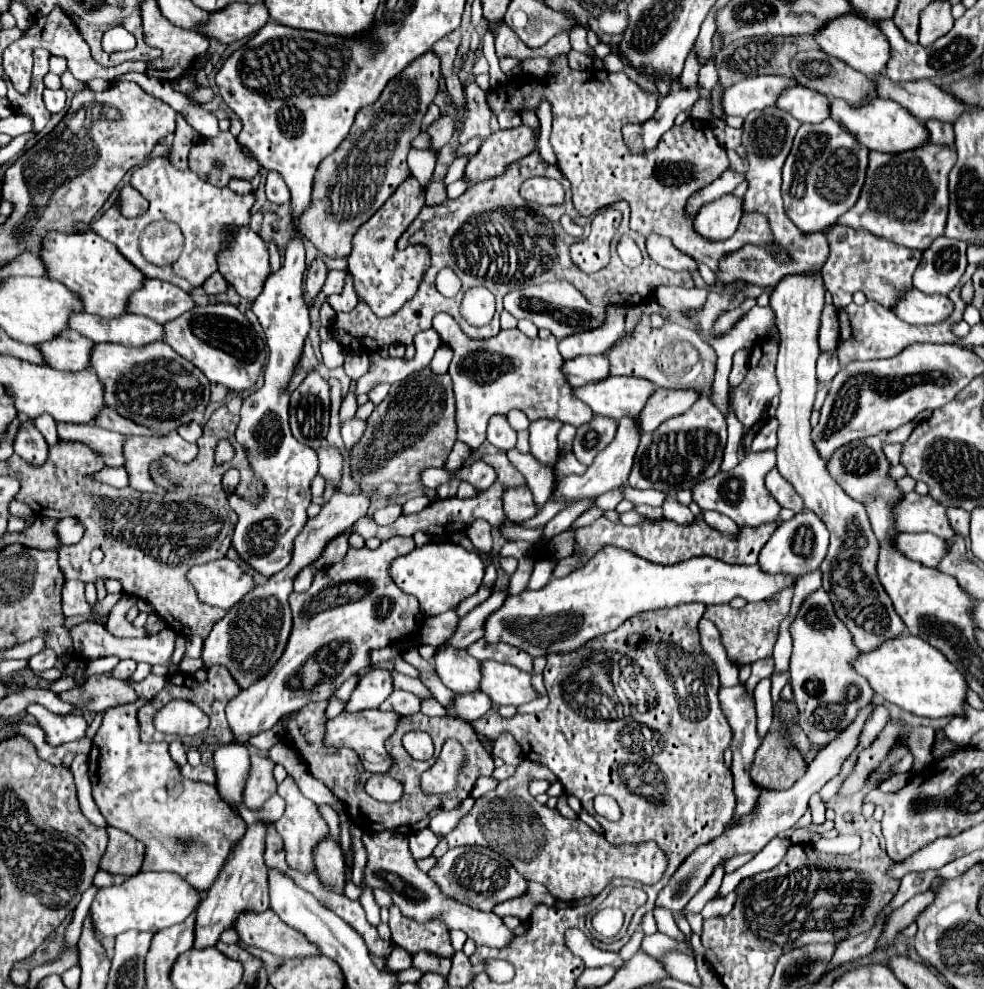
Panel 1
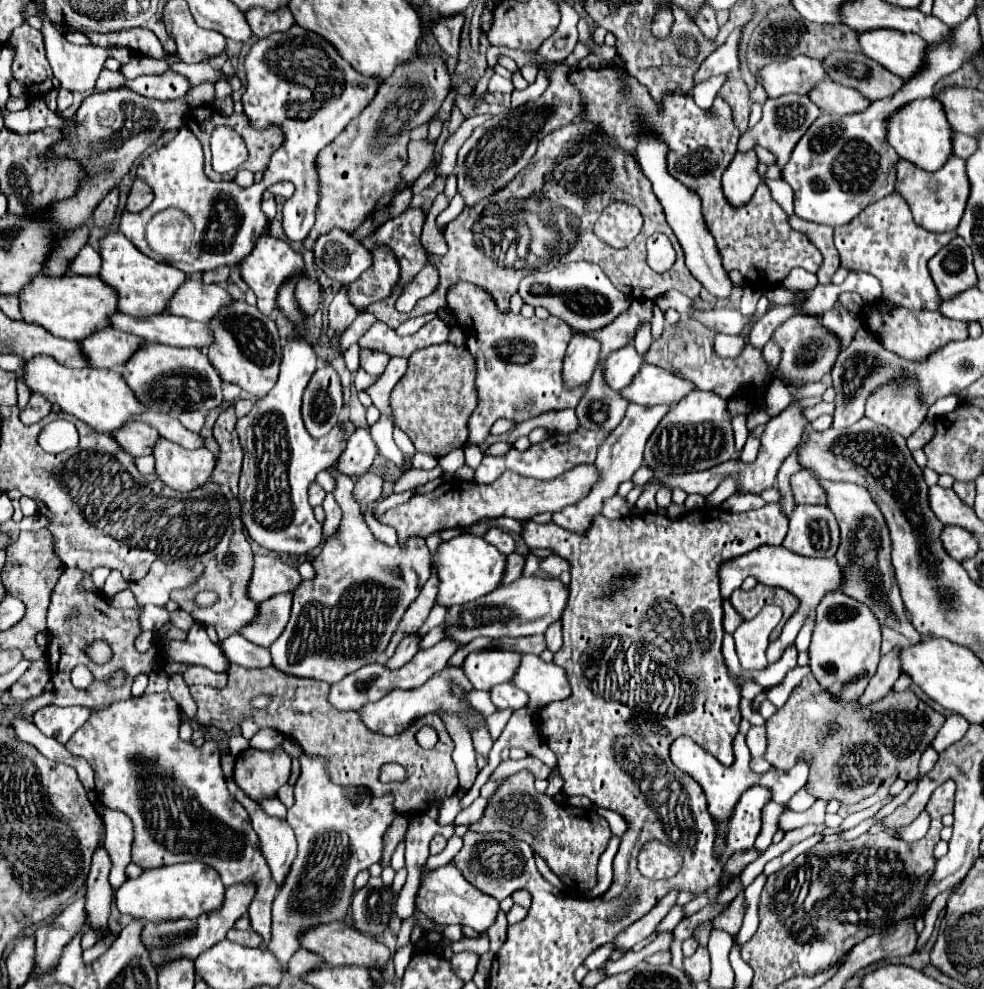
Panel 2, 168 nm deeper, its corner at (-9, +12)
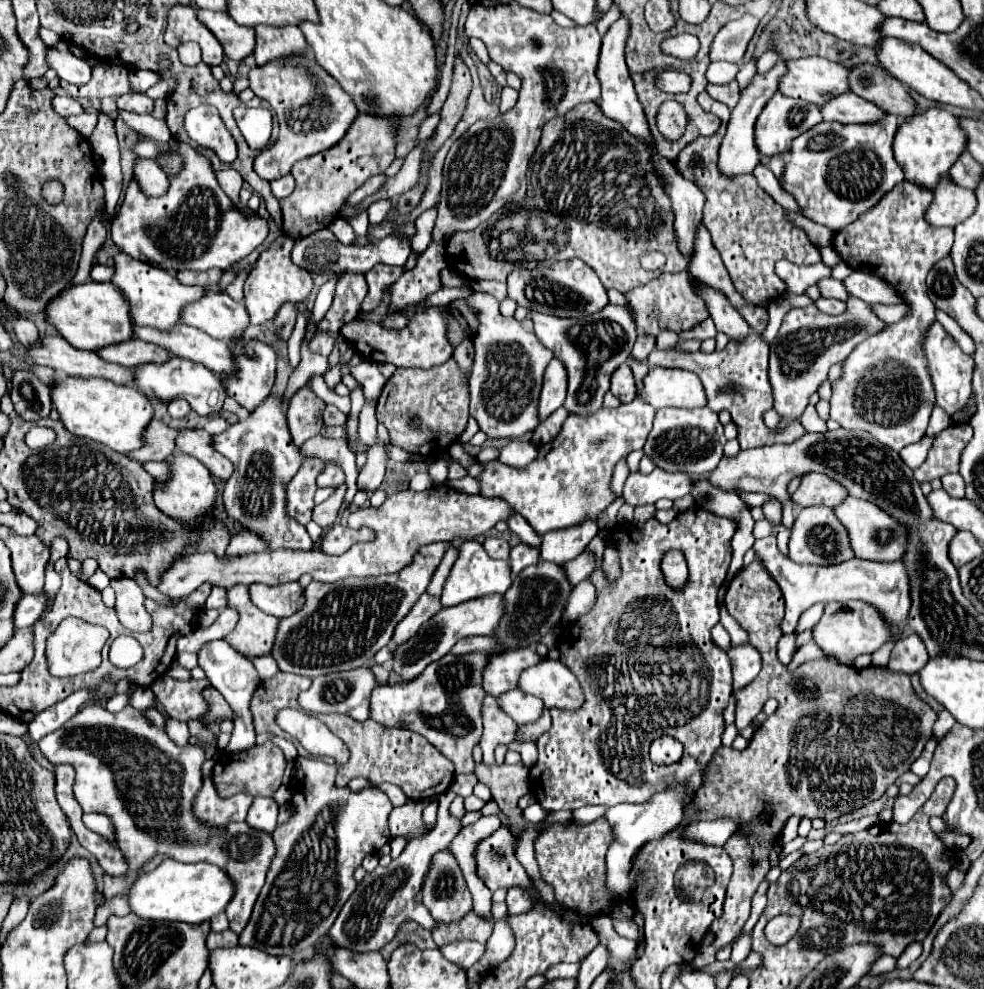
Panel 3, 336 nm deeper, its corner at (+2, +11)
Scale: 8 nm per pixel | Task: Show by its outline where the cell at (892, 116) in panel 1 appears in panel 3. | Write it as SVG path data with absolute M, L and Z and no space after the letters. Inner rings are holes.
M930 107L924 113L914 113L904 119L894 135L894 157L900 163L906 179L924 189L934 189L940 175L948 173L958 155L966 149L964 133L952 113L940 107Z

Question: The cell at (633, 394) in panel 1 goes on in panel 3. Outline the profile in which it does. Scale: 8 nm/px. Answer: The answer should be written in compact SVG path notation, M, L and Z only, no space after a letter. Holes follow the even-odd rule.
M652 367L644 377L644 387L638 391L638 395L654 409L706 405L704 387L698 375L684 369Z

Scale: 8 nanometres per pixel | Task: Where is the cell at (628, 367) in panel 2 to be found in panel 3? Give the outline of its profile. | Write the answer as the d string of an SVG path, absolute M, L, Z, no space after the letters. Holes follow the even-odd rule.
M622 363L614 373L612 373L612 383L610 383L612 395L616 395L622 403L630 403L636 395L636 383L630 367Z

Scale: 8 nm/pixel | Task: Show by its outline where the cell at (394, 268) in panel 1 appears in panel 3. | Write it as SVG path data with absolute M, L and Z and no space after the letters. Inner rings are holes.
M342 275L336 283L332 307L328 309L324 321L320 321L318 331L330 331L332 335L338 335L340 327L358 315L366 293L368 283L364 275Z

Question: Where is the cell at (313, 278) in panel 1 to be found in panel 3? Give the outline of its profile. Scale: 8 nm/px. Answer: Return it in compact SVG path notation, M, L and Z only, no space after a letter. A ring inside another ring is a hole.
M284 303L284 307L280 307L280 311L276 315L276 327L278 327L280 339L290 337L290 333L294 331L294 325L296 325L296 315L298 315L298 307L292 307L292 303Z

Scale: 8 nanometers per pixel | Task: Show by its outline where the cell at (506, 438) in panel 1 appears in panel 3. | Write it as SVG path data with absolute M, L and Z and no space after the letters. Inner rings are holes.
M514 439L500 451L500 461L514 465L514 467L524 467L536 457L536 447L530 441Z

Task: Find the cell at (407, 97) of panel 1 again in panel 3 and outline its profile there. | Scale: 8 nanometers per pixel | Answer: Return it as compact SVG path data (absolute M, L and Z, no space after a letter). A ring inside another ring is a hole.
M358 113L352 127L348 127L348 135L344 135L344 139L336 143L336 147L298 161L292 167L296 189L292 191L292 195L280 201L282 225L286 223L286 237L302 239L318 229L328 227L358 187L362 187L372 175L384 173L396 157L400 123L402 119L376 119L374 115Z

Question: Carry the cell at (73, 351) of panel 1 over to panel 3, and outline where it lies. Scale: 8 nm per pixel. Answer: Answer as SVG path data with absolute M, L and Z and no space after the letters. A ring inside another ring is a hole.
M130 339L128 343L114 343L112 347L102 347L98 351L98 355L104 361L118 363L118 365L124 365L130 369L138 367L142 363L162 363L170 357L166 349L146 343L142 339Z

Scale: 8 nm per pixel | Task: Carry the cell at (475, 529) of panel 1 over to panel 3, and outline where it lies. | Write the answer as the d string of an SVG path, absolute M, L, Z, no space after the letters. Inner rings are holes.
M486 537L484 549L486 549L488 555L494 557L494 559L508 559L508 553L510 553L510 545L508 545L508 541L502 539L502 537Z

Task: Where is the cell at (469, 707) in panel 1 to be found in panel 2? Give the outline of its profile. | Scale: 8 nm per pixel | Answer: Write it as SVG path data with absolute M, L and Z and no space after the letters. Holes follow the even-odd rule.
M499 684L499 686L495 686L495 690L491 690L491 702L499 710L509 708L515 712L515 710L521 710L529 704L529 696L513 684Z

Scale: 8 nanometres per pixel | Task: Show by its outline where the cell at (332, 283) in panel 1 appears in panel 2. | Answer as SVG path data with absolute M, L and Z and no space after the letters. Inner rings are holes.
M331 230L317 238L313 246L315 264L333 280L347 284L359 278L371 264L371 252L345 230Z

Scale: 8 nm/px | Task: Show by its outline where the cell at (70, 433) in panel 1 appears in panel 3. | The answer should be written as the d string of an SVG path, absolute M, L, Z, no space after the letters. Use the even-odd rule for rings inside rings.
M152 419L144 429L144 443L136 451L130 451L128 457L136 459L138 463L144 461L164 461L174 451L174 437L176 429L164 425L158 419Z

